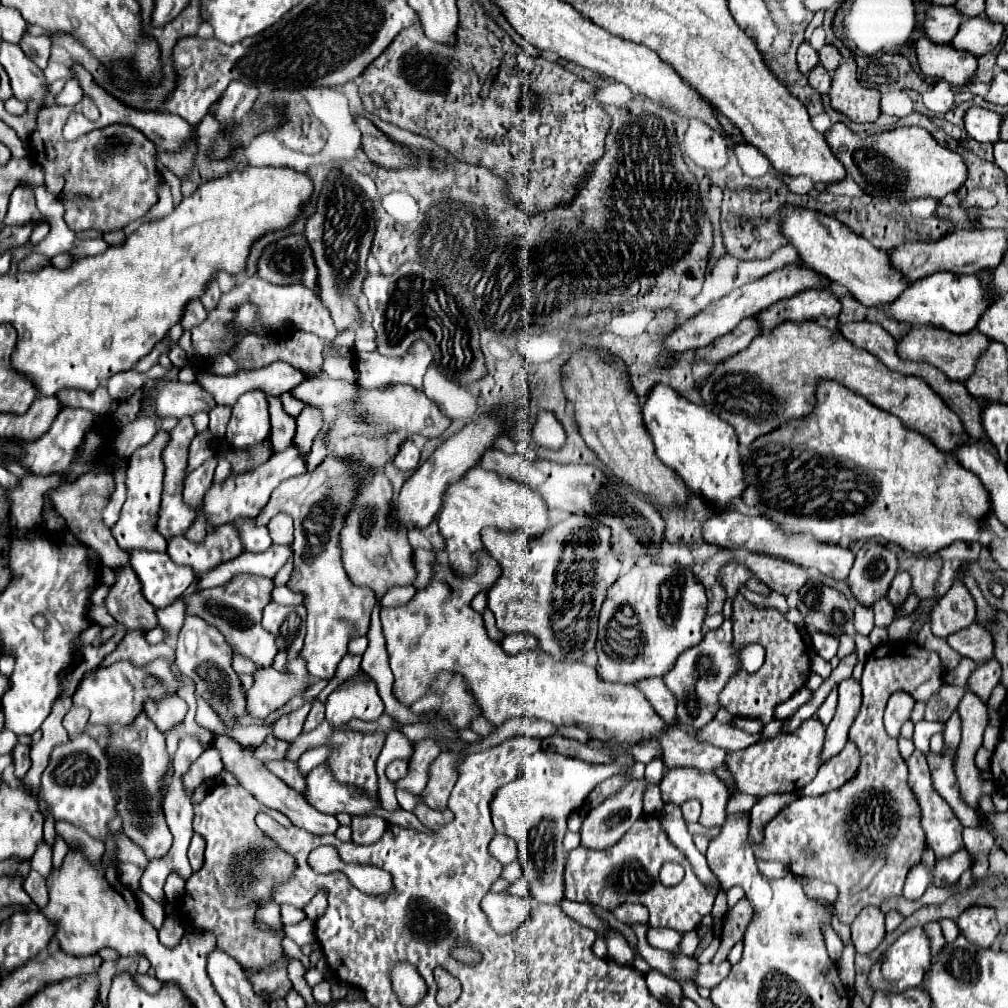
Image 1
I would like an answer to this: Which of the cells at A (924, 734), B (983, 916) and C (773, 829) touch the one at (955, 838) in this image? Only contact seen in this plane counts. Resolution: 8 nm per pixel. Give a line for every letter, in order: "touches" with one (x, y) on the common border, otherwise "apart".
A: touches (920, 751)
B: apart
C: touches (918, 801)

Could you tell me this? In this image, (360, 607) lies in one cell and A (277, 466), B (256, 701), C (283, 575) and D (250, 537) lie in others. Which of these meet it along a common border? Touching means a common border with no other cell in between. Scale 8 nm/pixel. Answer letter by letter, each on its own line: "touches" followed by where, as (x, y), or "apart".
A: touches (275, 488)
B: touches (307, 665)
C: touches (291, 571)
D: touches (258, 525)

